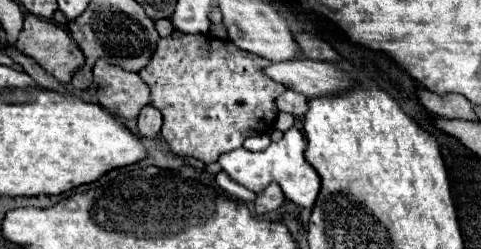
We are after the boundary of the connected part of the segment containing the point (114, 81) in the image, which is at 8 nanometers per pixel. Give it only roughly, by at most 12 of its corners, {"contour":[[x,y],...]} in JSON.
{"contour":[[96,60],[90,96],[122,120],[150,102],[144,80]]}

